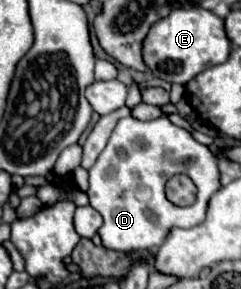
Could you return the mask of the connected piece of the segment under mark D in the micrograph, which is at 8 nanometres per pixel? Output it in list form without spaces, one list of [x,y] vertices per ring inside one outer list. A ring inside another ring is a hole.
[[[132,116],[118,120],[106,148],[98,156],[96,164],[90,168],[90,188],[88,188],[88,198],[90,206],[100,212],[104,218],[102,228],[98,230],[102,238],[102,246],[118,252],[128,252],[128,250],[152,250],[158,248],[170,228],[192,228],[200,224],[206,216],[206,206],[210,196],[220,188],[220,172],[218,172],[218,160],[216,156],[208,150],[208,146],[196,142],[188,130],[174,126],[166,116],[160,116],[156,120],[140,122]],[[174,174],[188,174],[194,184],[198,186],[198,198],[192,206],[188,208],[178,208],[170,204],[164,196],[164,184],[170,176]]]

